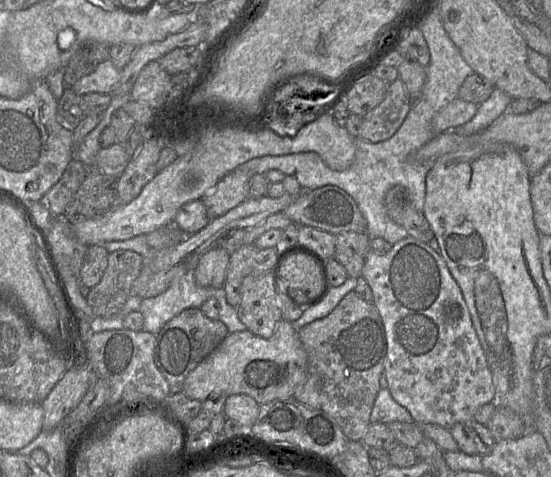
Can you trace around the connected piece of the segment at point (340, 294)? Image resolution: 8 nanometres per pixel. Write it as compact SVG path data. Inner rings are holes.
M348 277L347 280L338 287L331 287L326 297L317 305L304 310L303 314L296 321L290 322L295 329L329 315L344 296L350 291L355 291L357 279Z

